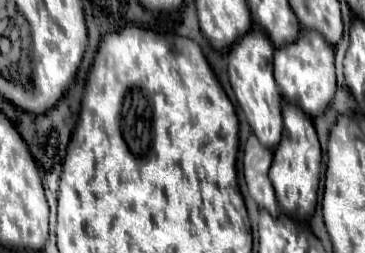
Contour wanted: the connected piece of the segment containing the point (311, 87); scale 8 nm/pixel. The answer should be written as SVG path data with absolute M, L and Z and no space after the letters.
M302 32L298 40L276 48L274 52L274 78L282 92L282 96L294 104L298 104L308 116L316 118L326 110L336 94L336 68L334 68L334 46L326 44L318 32Z

